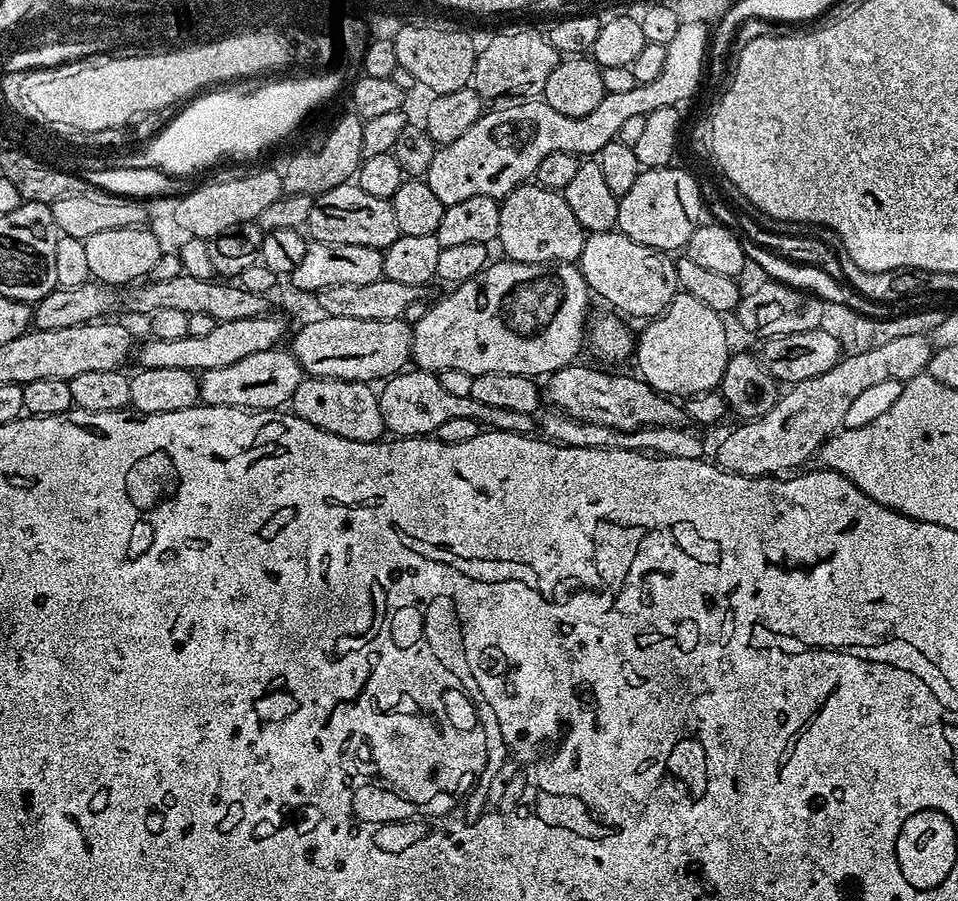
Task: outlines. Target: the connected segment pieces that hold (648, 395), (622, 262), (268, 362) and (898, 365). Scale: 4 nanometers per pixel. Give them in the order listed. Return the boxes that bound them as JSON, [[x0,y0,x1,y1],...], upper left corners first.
[[542,362,686,433],[578,230,681,318],[199,346,306,410],[715,334,933,477]]

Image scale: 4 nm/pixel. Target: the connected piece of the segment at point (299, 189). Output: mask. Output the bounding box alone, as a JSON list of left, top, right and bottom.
[282,114,365,197]

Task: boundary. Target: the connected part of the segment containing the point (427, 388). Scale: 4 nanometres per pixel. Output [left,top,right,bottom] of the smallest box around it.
[378,370,534,438]

